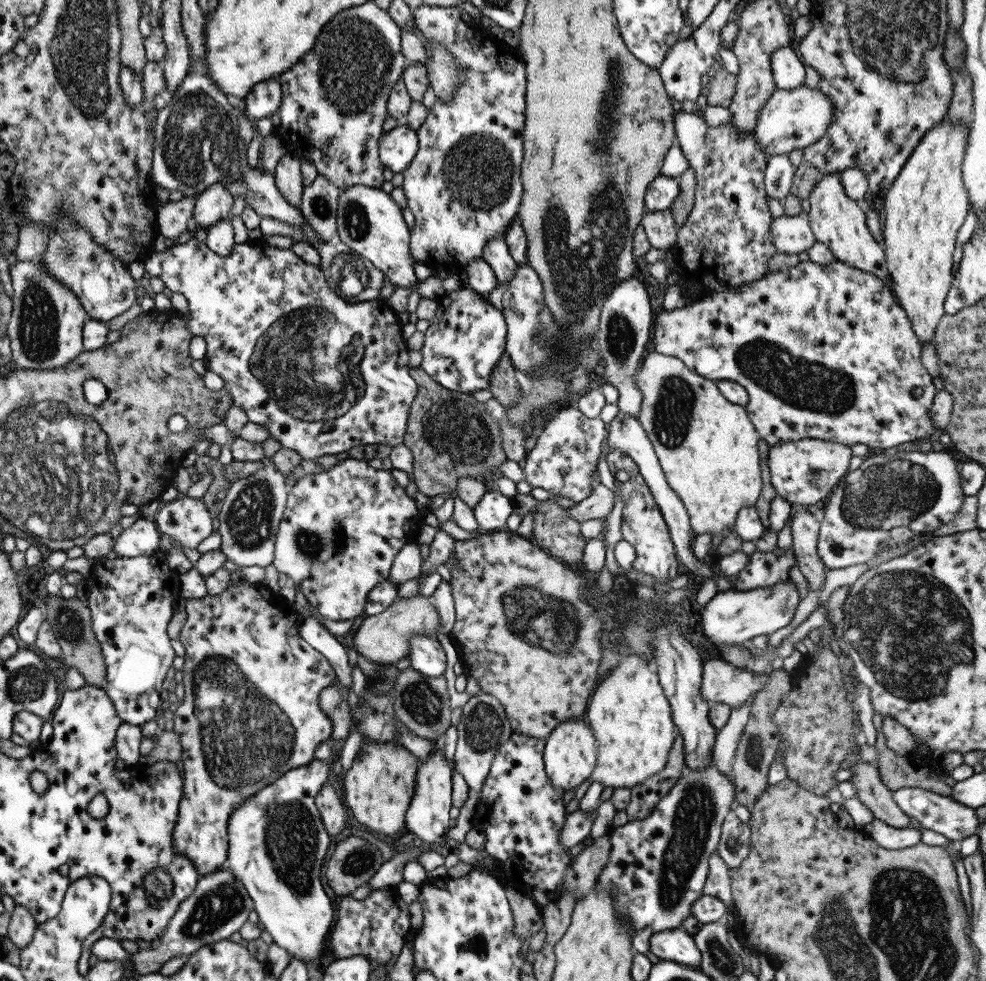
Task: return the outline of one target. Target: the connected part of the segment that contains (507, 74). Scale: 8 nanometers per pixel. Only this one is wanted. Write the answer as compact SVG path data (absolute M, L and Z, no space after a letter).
M454 5L453 7L441 7L441 6L418 6L418 8L411 8L414 16L415 24L418 29L422 31L424 37L433 42L441 42L447 47L447 50L455 57L455 60L461 65L462 82L458 86L458 91L455 93L454 101L448 105L439 102L438 100L430 108L430 112L424 124L416 130L419 140L419 148L416 156L413 158L413 162L410 164L406 171L403 171L402 190L404 190L407 198L407 206L411 208L415 216L415 224L411 230L410 236L410 252L415 262L420 262L431 268L455 268L464 269L472 260L481 258L484 254L484 246L488 240L492 240L494 236L502 238L506 236L510 224L514 224L514 220L518 218L518 206L522 200L522 194L524 188L522 188L521 181L521 165L524 163L524 147L523 129L524 120L526 120L526 92L527 92L527 75L525 72L525 64L520 60L520 54L517 54L518 49L512 48L505 44L503 40L496 39L494 34L490 31L478 30L472 27L467 21L461 17L460 7Z

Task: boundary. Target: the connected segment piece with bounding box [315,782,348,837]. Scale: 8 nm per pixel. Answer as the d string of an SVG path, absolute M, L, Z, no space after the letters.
M328 782L316 795L315 803L329 836L338 836L343 832L347 826L346 822L348 822L344 811L344 802Z

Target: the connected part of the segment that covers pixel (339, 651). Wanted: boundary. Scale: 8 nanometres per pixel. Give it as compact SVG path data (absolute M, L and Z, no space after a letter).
M314 617L304 618L300 625L300 637L317 652L320 652L332 664L340 684L352 690L353 678L348 649L341 638L332 634L324 624Z

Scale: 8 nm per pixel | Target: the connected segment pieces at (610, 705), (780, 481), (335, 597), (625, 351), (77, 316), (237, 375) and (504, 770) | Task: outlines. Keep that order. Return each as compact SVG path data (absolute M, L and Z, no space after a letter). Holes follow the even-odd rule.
M631 655L625 660L622 660L622 662L620 662L620 664L618 664L618 666L616 666L616 668L614 668L614 670L612 670L612 672L610 672L602 682L600 682L600 684L597 684L591 699L588 702L588 708L586 708L584 719L587 724L590 724L592 730L594 730L594 738L596 738L597 742L596 764L590 776L593 782L599 782L599 784L604 786L604 788L612 787L615 790L622 788L632 790L635 787L642 785L644 780L647 780L649 777L656 776L662 768L665 768L669 752L676 740L677 726L673 722L671 706L668 702L668 698L666 698L666 694L664 694L657 672L652 672L652 670L650 670L650 666L648 666L648 664L642 661L639 657Z
M817 438L782 441L774 443L769 449L768 468L772 486L777 496L788 500L794 508L805 508L826 500L840 479L849 472L853 456L848 445Z
M347 457L341 463L335 464L326 472L302 476L289 485L289 494L287 496L286 509L282 521L279 523L277 538L275 541L275 556L273 565L278 572L285 573L290 584L293 584L299 593L301 601L309 603L316 608L320 614L330 618L330 620L350 620L361 616L364 613L366 602L370 592L389 578L394 558L398 552L418 534L421 527L420 511L416 510L415 500L406 498L404 488L400 487L396 480L392 478L392 473L388 469L376 469L370 466L368 461L358 460Z
M632 276L618 283L604 299L599 318L600 328L596 336L600 357L602 362L606 363L606 377L603 381L612 384L618 390L619 398L616 404L619 410L634 415L637 419L642 407L642 392L636 384L636 373L642 366L645 354L650 350L653 325L650 296L640 279Z
M40 260L18 261L10 266L10 275L14 295L7 336L12 350L12 365L28 370L48 370L66 366L84 351L82 332L88 316L80 300L74 296L74 292L70 292L70 288L64 286L64 282L58 282L52 274L48 274L40 266Z
M192 236L187 242L175 243L166 248L164 252L153 251L143 261L144 268L150 276L161 278L167 288L172 292L180 292L188 302L190 319L188 329L192 336L202 336L207 344L206 354L203 361L205 367L224 381L225 389L232 395L234 406L246 411L246 417L250 421L260 424L270 431L270 437L278 440L282 447L296 450L302 459L316 459L326 455L337 455L350 450L358 444L386 444L396 446L403 443L410 414L410 407L417 395L416 381L410 376L408 366L409 346L402 338L402 316L389 314L386 303L377 300L366 300L366 302L350 303L339 297L326 282L325 275L320 267L308 264L302 258L298 258L292 249L272 248L266 246L264 238L257 240L246 240L245 243L234 243L232 253L220 256L203 241ZM342 352L346 352L346 364L342 358Z
M513 732L496 751L472 818L472 828L486 834L485 849L498 862L497 872L504 884L532 897L540 908L540 914L548 902L561 892L564 870L572 865L575 858L567 854L570 848L560 844L560 829L569 814L566 810L568 797L549 784L543 760L544 748L544 740Z

